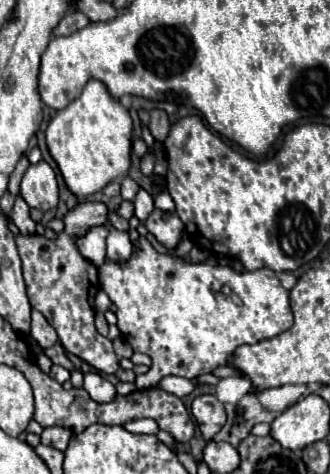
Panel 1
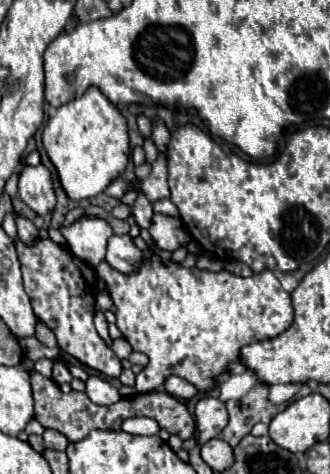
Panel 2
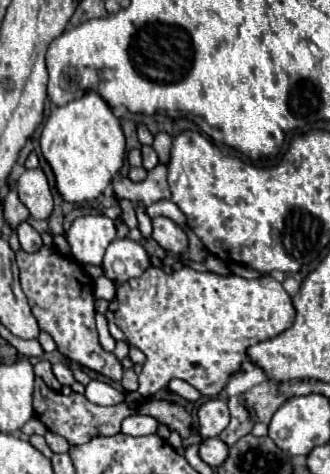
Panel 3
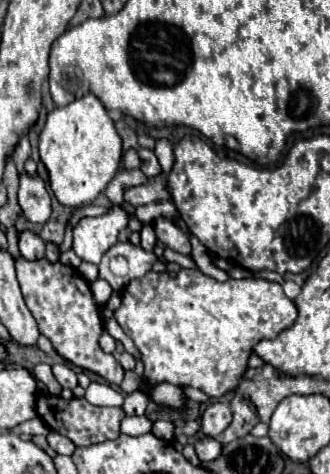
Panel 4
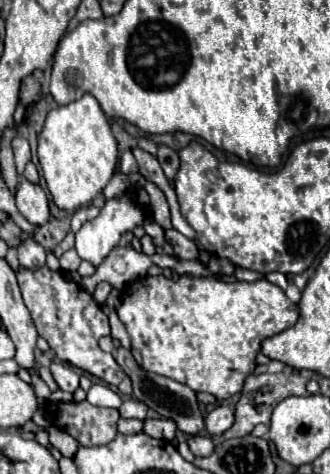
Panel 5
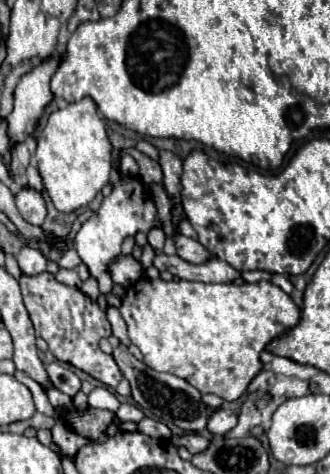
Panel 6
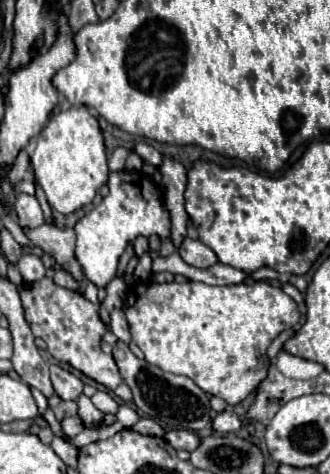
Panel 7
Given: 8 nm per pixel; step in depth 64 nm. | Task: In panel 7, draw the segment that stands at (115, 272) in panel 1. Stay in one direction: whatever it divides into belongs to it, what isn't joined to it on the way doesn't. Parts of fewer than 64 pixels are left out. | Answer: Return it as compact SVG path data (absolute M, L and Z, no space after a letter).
M170 282L170 284L134 284L128 290L124 302L124 314L130 324L132 340L144 352L146 362L172 372L192 378L204 392L226 400L228 404L240 404L258 386L264 376L268 376L270 358L266 350L270 342L284 330L292 328L300 320L296 302L266 282L242 282L234 286L208 286L204 282Z

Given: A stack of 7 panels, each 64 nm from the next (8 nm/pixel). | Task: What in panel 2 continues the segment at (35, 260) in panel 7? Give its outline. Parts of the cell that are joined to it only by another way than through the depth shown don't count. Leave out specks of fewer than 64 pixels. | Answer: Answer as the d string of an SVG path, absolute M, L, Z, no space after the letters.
M16 216L16 226L18 226L18 240L22 240L24 244L36 244L38 228L30 220Z

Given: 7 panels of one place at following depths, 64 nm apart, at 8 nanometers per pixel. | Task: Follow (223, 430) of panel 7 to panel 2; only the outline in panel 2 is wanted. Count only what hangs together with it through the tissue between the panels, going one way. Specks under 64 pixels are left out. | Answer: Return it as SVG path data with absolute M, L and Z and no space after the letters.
M212 396L198 400L196 424L198 424L198 442L200 444L216 438L228 424L226 404L218 398L212 398Z

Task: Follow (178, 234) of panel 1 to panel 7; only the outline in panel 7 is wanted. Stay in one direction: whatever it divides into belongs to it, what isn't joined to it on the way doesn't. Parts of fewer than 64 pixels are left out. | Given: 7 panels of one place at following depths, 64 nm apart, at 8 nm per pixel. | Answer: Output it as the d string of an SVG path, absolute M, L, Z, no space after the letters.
M184 238L178 254L182 256L182 260L194 268L210 268L214 266L218 260L216 260L216 254L212 252L212 248L208 248L206 244L200 244L200 240L190 240L190 238Z

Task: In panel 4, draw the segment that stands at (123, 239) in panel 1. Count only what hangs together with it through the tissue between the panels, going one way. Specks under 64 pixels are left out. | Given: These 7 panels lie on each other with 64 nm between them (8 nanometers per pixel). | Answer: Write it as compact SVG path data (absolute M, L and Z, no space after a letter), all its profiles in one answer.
M118 242L104 254L98 270L102 272L102 280L120 292L130 280L144 276L152 264L152 252L146 252L140 246L132 246L130 242Z

